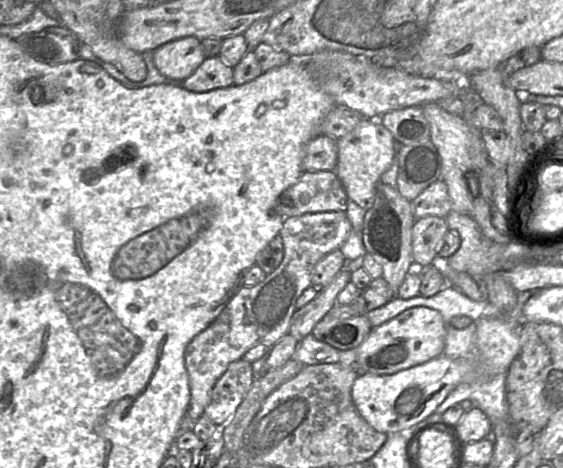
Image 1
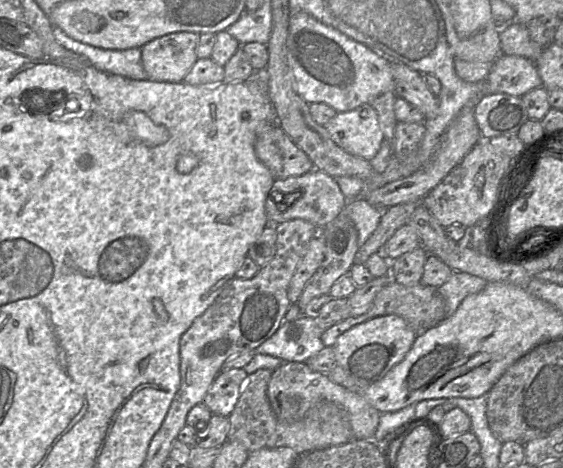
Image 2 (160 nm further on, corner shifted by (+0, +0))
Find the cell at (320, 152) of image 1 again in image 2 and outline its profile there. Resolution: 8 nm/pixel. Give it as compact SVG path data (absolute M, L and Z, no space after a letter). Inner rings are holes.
M278 123L260 126L254 149L257 158L275 179L299 176L316 169L308 155L291 140Z

